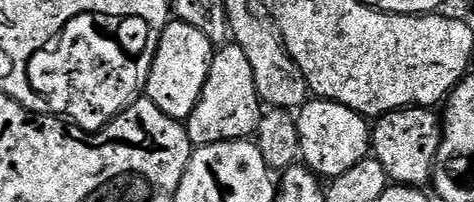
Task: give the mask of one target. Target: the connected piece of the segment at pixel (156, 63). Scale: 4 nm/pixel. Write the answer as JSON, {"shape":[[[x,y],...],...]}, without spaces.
{"shape":[[[176,19],[168,23],[163,31],[157,54],[153,58],[151,73],[145,85],[146,99],[153,101],[169,118],[185,122],[193,114],[193,106],[201,98],[205,86],[207,68],[211,65],[211,56],[207,52],[208,37],[200,34],[191,24]]]}

